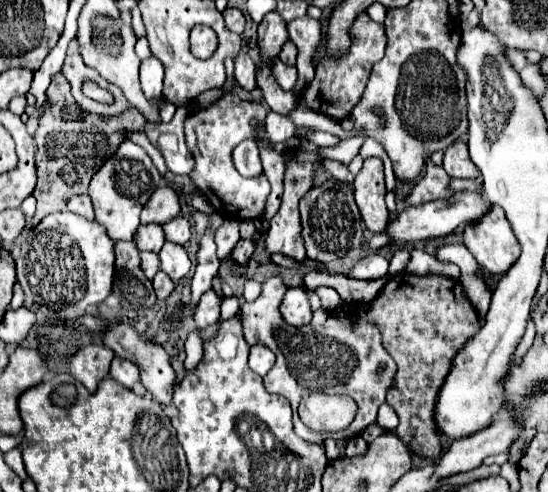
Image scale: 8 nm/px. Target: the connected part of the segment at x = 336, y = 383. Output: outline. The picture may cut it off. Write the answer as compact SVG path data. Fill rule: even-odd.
M268 277L262 285L262 293L256 301L244 303L240 309L240 319L244 325L244 337L248 345L262 343L274 355L276 363L264 377L264 385L270 393L284 395L294 409L294 431L298 437L310 443L322 443L328 437L334 439L350 439L358 437L368 425L376 421L378 405L386 401L386 391L394 383L396 363L384 351L380 341L380 331L372 323L358 321L354 315L346 323L332 317L332 313L318 313L318 321L308 323L306 327L290 327L278 307L282 303L282 295L286 293L286 285L282 277ZM384 365L384 371L380 367ZM310 393L326 393L326 395L350 395L358 403L358 419L354 419L352 429L338 433L314 433L310 431L296 413L298 401Z

